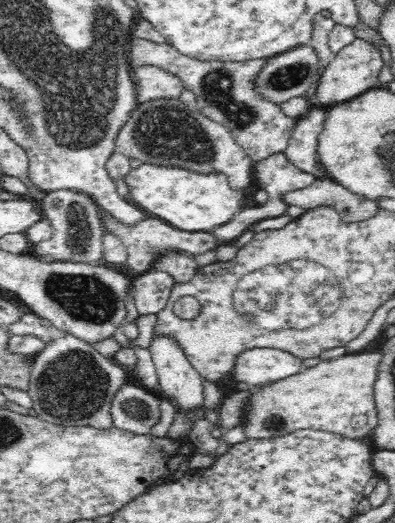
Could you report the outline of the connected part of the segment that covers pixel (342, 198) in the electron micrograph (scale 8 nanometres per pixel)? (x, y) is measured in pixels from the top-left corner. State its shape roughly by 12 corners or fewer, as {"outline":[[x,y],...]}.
{"outline":[[329,179],[285,192],[279,198],[309,210],[330,204],[343,223],[375,216],[367,200]]}

